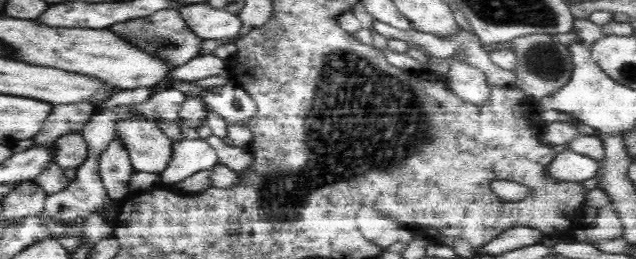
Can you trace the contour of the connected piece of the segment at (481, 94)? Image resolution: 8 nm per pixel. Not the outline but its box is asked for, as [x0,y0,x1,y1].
[446,60,490,104]

